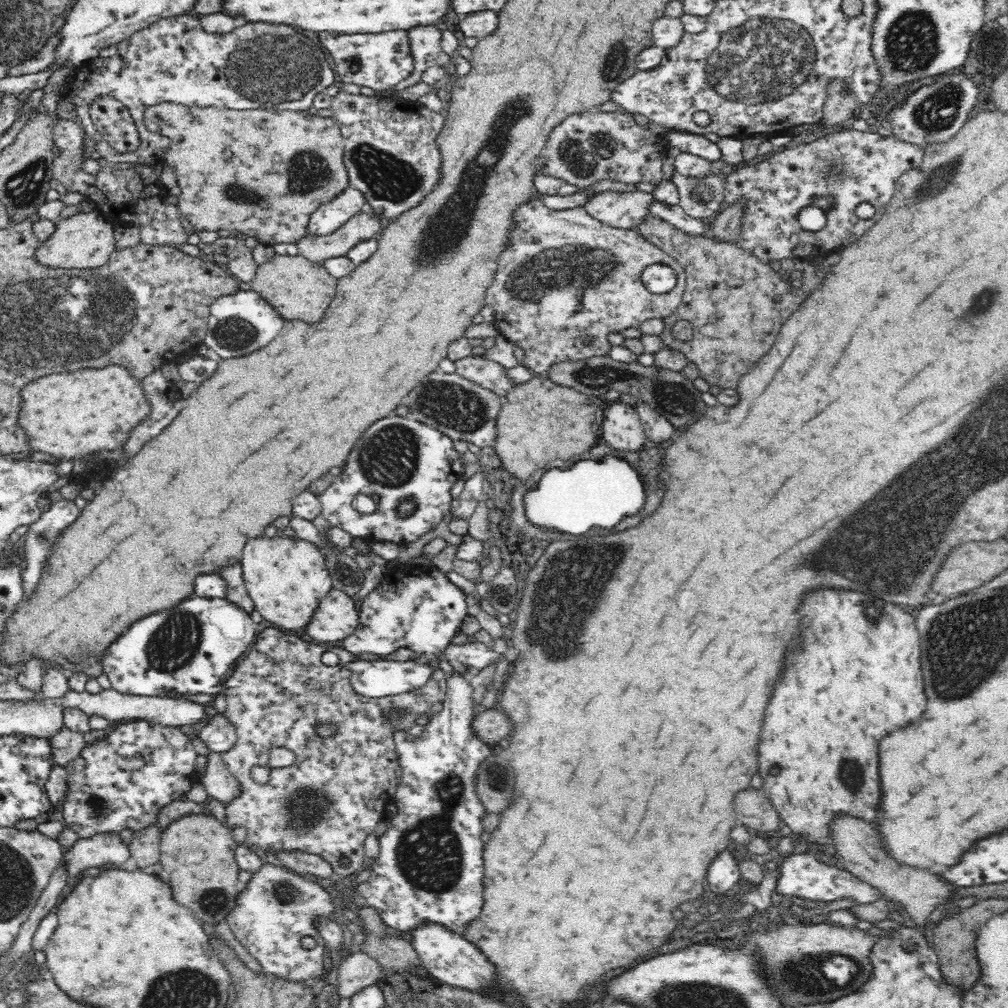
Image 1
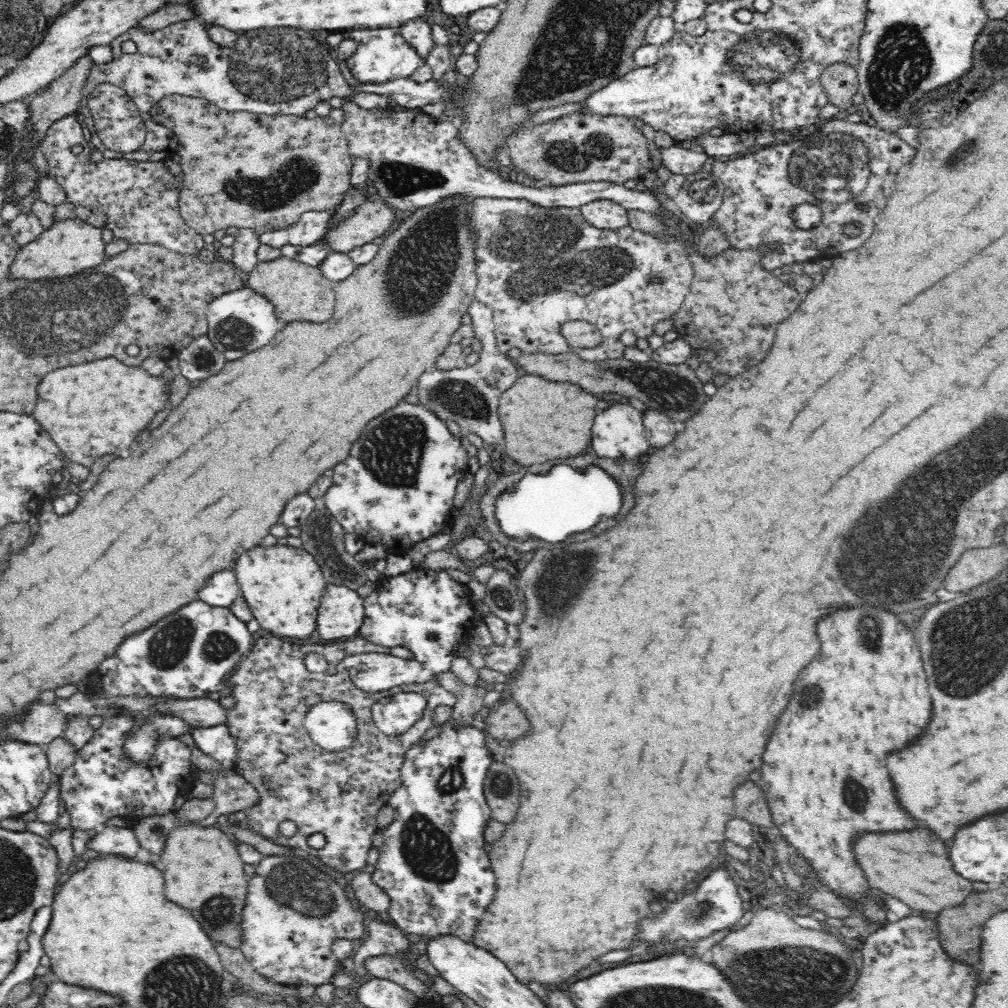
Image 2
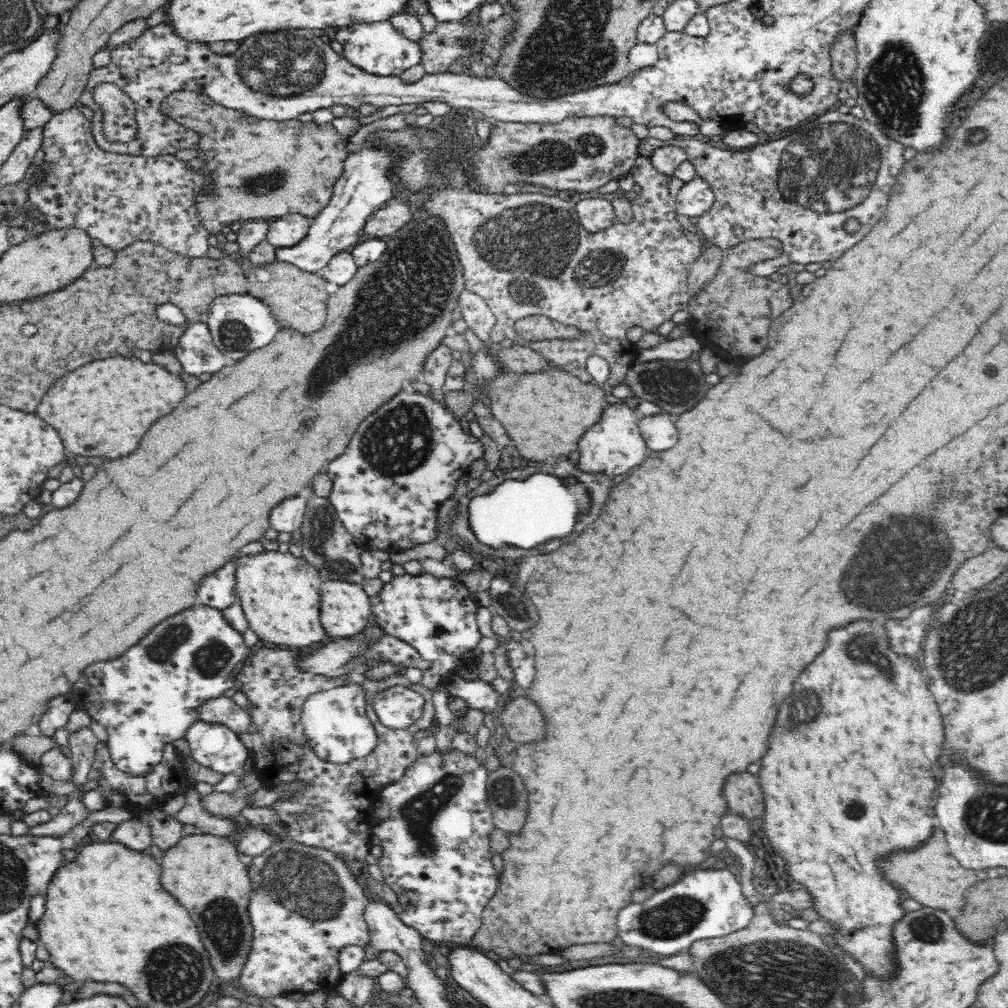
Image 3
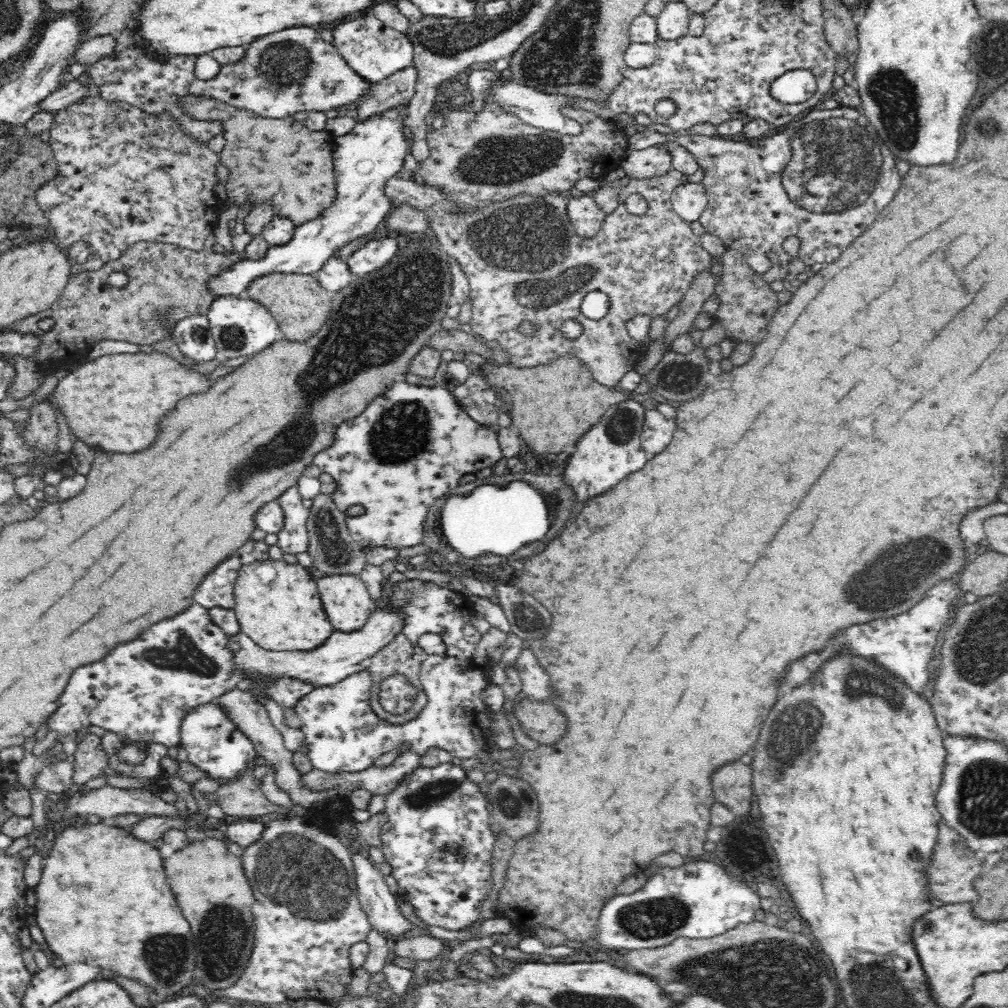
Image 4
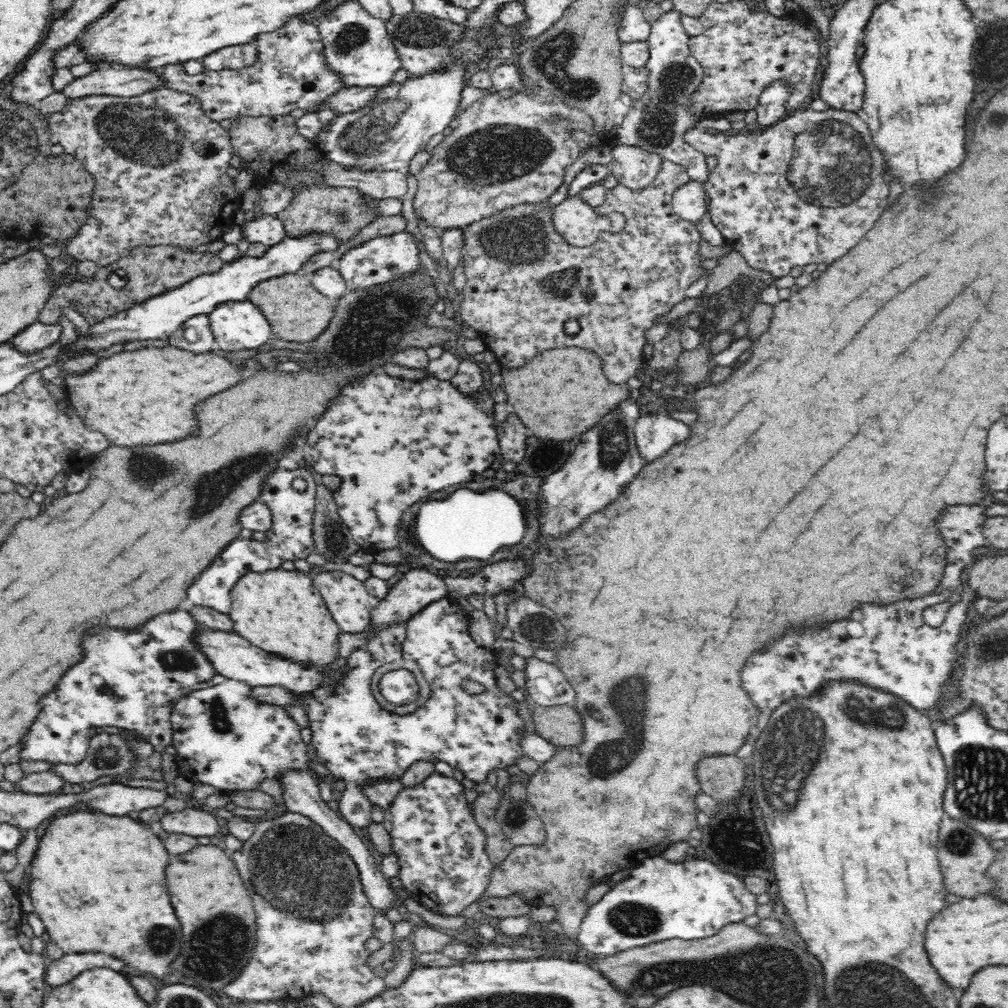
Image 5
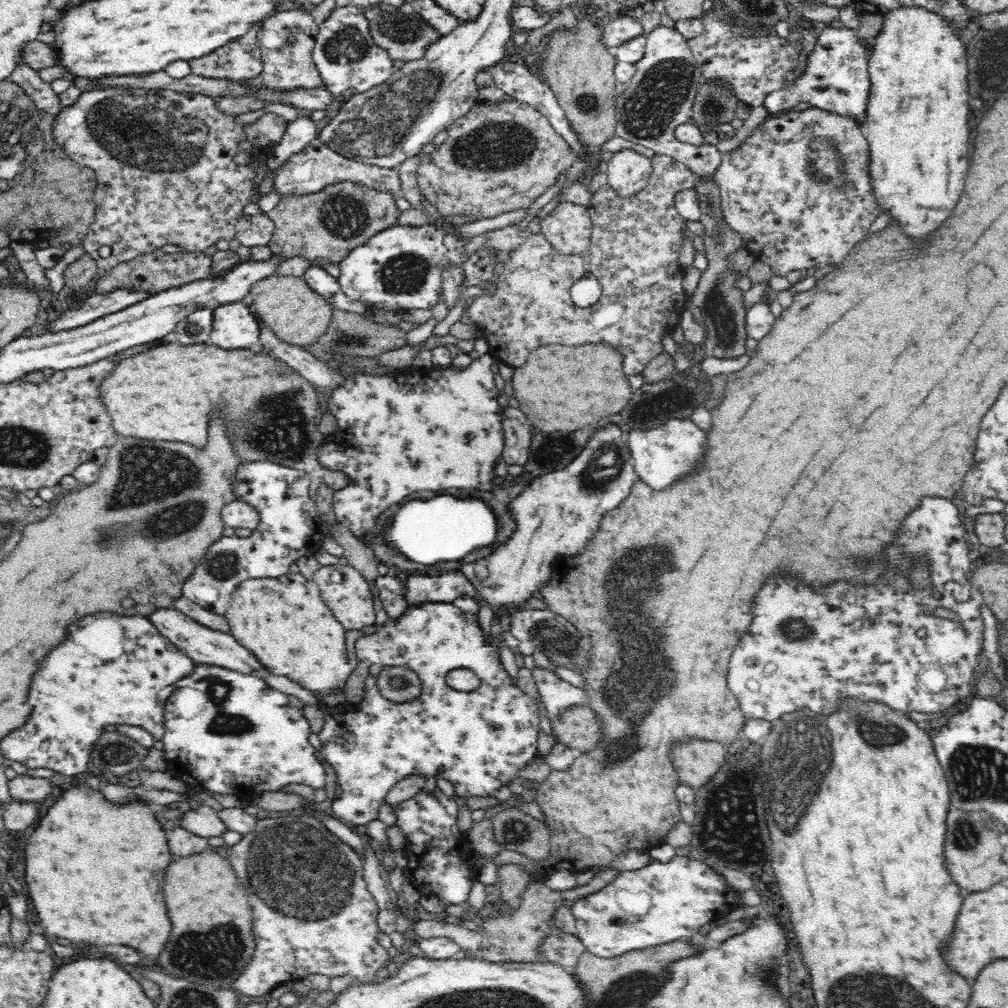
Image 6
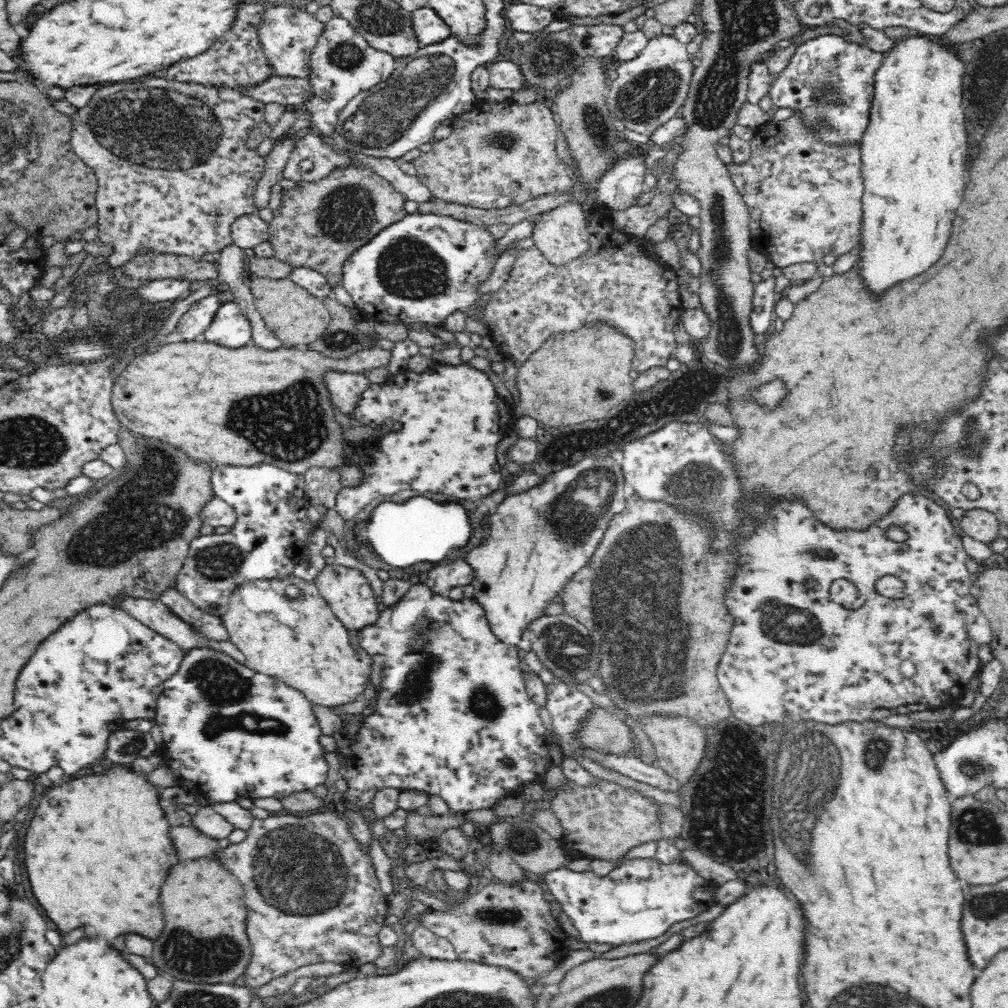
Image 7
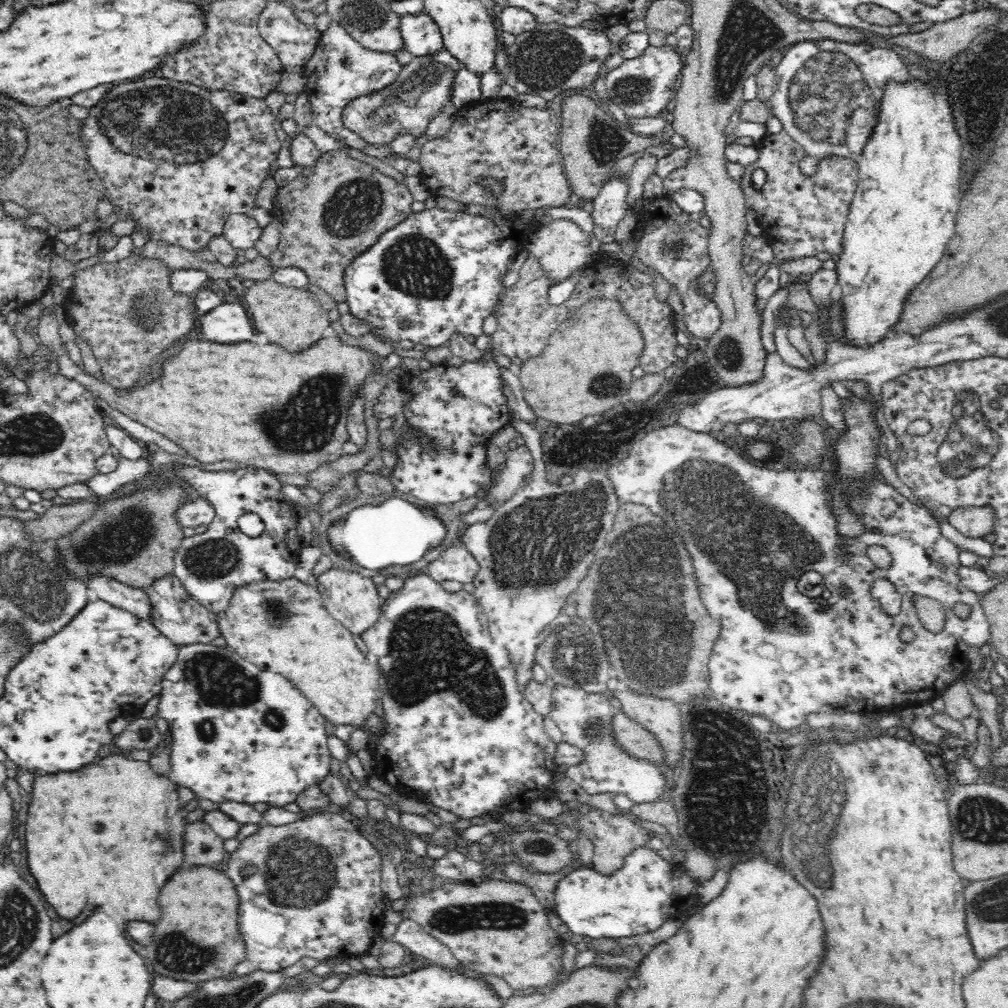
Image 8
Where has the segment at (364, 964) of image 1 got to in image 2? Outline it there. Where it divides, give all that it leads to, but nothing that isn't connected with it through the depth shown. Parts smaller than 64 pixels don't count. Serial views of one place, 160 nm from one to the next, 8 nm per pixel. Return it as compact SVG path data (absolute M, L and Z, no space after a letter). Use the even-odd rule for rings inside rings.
M390 955L373 956L366 960L365 967L371 976L391 980L415 994L417 998L422 998L425 987L404 967L400 958Z

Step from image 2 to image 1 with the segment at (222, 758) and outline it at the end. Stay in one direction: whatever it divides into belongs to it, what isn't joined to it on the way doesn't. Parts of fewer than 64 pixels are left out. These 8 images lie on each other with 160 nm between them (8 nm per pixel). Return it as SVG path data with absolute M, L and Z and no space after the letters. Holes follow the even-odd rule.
M218 713L210 717L205 724L197 729L197 737L210 750L218 754L228 752L237 741L237 734L232 724L223 717L223 713Z

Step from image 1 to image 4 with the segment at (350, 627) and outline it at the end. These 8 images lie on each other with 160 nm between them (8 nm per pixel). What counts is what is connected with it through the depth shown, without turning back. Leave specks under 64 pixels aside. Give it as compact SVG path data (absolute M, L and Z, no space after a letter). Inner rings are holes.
M323 574L323 576L317 578L317 590L320 593L320 599L326 615L336 631L352 632L360 630L366 625L372 611L379 606L379 603L370 597L370 593L368 593L366 585L359 575Z

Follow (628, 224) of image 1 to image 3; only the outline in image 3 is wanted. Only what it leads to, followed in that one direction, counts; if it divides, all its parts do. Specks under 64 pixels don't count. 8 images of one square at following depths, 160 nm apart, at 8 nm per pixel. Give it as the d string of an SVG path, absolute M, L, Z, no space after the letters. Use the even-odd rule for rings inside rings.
M585 197L573 200L581 226L590 234L608 228L617 218L608 198Z

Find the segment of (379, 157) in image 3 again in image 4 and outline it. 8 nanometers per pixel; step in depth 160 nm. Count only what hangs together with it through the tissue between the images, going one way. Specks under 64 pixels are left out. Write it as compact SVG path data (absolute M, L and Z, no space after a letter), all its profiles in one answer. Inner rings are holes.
M402 103L394 106L394 108L388 108L384 112L376 113L369 117L366 121L360 122L348 134L334 137L332 162L337 185L336 202L327 211L322 212L322 215L318 216L318 218L296 227L292 238L286 244L270 245L268 251L260 259L235 257L234 263L222 269L218 276L212 276L210 280L206 281L206 288L208 288L210 296L216 296L217 299L222 296L238 298L245 295L247 288L256 279L266 275L310 275L312 272L318 272L318 269L334 255L334 252L342 249L356 237L376 230L382 220L386 221L388 214L392 212L396 204L383 193L384 182L388 178L392 178L392 176L400 175L406 156L410 156L410 142L406 138L406 130L408 130L407 119L409 116L408 107L407 104Z

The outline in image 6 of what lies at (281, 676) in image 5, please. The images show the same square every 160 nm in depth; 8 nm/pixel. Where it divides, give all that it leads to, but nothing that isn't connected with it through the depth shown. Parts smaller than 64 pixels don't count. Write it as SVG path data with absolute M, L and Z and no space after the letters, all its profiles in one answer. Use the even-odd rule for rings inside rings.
M160 608L154 610L148 617L150 623L156 628L165 639L168 639L178 650L188 656L195 664L210 664L224 666L232 670L238 670L242 673L251 673L253 670L258 670L260 664L256 662L256 658L246 652L234 637L230 634L225 634L219 631L211 630L210 628L201 626L192 618L189 618L184 613L173 608Z

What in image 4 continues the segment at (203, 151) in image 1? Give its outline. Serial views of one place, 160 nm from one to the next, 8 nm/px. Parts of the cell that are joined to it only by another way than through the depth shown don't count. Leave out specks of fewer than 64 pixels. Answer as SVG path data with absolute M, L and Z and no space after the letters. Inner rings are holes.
M184 96L180 104L192 118L217 120L222 123L224 137L227 139L221 154L222 163L230 171L226 183L227 194L228 199L232 198L236 206L257 205L268 201L275 205L278 216L289 218L293 226L299 227L321 216L322 212L327 211L336 202L337 185L332 162L333 138L325 130L310 131L293 116L278 119L262 118L256 113L232 108L223 102L204 96L200 98Z

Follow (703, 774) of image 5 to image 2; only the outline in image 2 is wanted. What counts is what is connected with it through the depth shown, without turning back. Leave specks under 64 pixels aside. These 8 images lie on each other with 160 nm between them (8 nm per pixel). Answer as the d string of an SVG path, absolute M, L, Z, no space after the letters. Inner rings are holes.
M746 780L744 784L734 788L734 810L750 824L772 826L766 802L762 790L752 780Z

